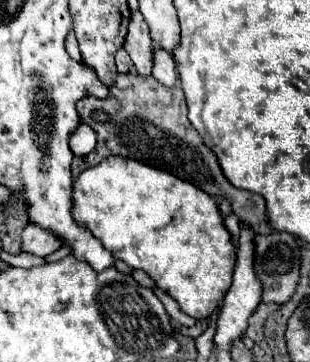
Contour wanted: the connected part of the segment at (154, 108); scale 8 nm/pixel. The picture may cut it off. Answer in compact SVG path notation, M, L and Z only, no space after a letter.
M137 72L117 74L115 82L111 84L111 94L105 100L81 98L77 102L77 112L81 120L97 134L95 154L99 160L109 156L123 156L171 172L173 176L209 192L211 196L223 194L231 202L233 212L241 220L249 222L257 234L273 232L267 220L265 200L259 194L235 188L225 178L217 156L205 146L201 136L197 136L197 130L189 124L185 94L179 86L167 88L153 76L141 76Z

